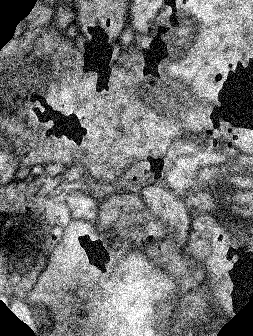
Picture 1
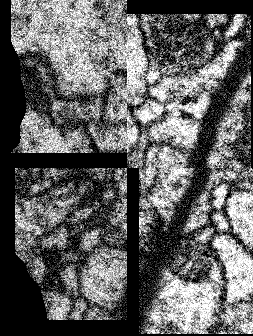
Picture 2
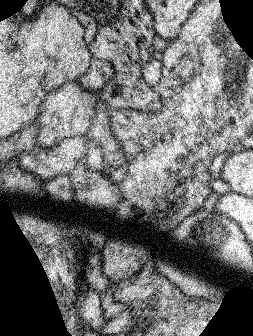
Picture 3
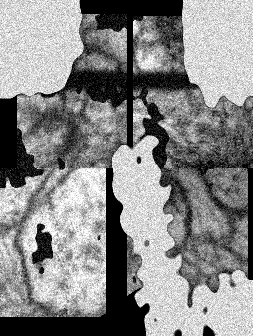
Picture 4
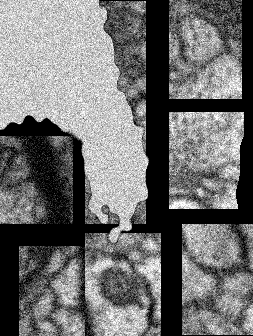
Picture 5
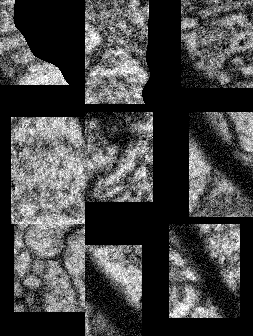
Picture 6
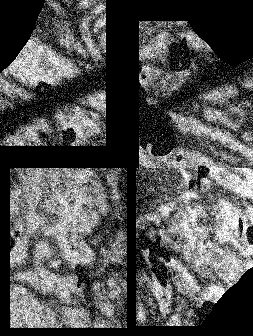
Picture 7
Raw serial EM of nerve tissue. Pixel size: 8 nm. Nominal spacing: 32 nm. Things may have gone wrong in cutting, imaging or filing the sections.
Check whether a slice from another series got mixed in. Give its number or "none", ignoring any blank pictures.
7

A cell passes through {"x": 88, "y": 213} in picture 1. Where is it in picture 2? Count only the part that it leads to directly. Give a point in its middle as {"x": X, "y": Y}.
{"x": 148, "y": 113}

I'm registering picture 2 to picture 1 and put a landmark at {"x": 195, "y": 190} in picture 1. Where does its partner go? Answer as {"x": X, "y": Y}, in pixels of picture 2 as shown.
{"x": 108, "y": 174}

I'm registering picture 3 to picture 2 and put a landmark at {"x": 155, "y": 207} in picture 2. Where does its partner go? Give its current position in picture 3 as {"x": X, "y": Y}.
{"x": 129, "y": 199}

